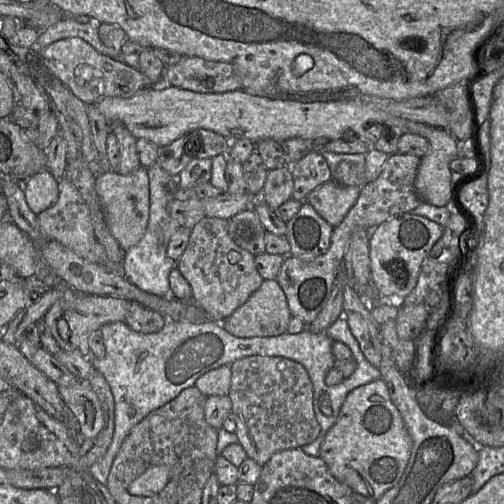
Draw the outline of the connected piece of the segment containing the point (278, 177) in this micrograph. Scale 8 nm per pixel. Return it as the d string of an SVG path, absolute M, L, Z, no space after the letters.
M283 167L268 170L266 181L259 200L275 211L283 203L292 198L293 178L291 168Z

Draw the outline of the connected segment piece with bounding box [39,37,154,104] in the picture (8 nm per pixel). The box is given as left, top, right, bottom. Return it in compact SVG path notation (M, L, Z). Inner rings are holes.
M66 38L39 50L55 76L86 104L96 104L109 97L132 97L151 86L138 69L99 53L81 38Z

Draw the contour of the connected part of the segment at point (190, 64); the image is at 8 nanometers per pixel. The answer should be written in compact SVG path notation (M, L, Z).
M186 57L167 66L162 84L197 93L225 93L243 89L242 80L233 65L200 57Z

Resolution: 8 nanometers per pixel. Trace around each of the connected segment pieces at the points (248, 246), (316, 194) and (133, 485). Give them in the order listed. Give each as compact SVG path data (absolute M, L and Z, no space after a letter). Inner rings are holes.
M248 208L228 220L228 233L242 249L254 256L265 252L266 230L253 208Z
M331 180L310 192L304 202L308 202L328 224L336 227L357 201L360 188L343 186Z
M151 466L129 484L128 491L134 496L153 496L162 491L170 479L182 471L182 466Z

